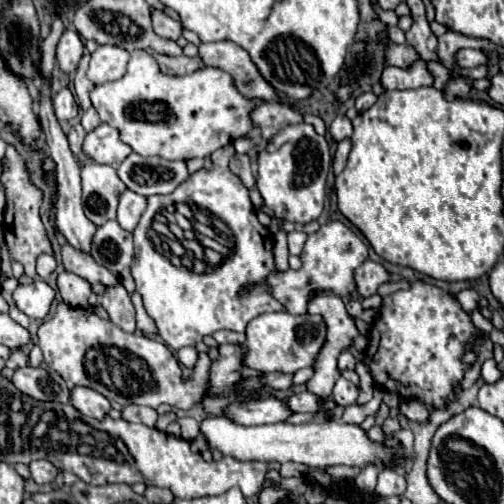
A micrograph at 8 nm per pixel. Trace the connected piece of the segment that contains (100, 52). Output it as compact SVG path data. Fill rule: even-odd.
M99 46L89 60L87 78L93 84L105 84L119 80L127 72L129 52L119 46Z

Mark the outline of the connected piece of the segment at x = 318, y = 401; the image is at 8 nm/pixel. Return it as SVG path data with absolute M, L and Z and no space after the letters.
M303 390L303 392L293 394L291 398L287 398L287 404L289 404L289 408L295 410L295 412L315 412L315 410L321 408L323 398L311 394L311 392L307 392L307 390Z

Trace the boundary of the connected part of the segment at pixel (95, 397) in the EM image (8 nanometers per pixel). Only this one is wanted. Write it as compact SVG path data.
M75 386L71 390L71 404L81 414L97 418L97 420L101 420L111 410L111 404L105 396L99 396L99 392L95 392L91 388L79 388L79 386Z

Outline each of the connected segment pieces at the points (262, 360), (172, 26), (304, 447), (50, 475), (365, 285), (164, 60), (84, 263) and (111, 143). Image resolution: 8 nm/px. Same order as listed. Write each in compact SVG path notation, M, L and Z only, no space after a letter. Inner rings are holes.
M271 312L255 316L247 326L247 356L245 366L259 372L297 372L315 362L319 348L323 348L327 328L323 328L323 316L303 314L293 316L289 312Z
M153 8L151 20L153 20L153 30L155 30L157 36L171 38L171 40L177 40L181 36L181 22L169 18L165 12Z
M205 418L199 424L201 434L207 438L209 450L219 450L223 456L231 456L235 460L259 460L259 462L301 462L313 468L325 466L377 466L391 468L397 460L407 460L403 452L393 446L369 440L367 432L357 424L345 424L337 420L323 420L311 424L263 424L263 426L241 426L229 418Z
M35 460L35 462L29 464L29 470L31 470L31 478L37 484L53 482L55 476L57 476L57 468L49 460Z
M365 260L361 264L361 268L357 270L355 274L355 280L357 280L357 290L361 296L373 296L377 294L377 288L385 282L391 280L391 274L379 264L379 262L373 262L373 260Z
M151 52L155 56L155 60L159 62L161 70L165 74L175 74L175 76L181 76L181 74L191 74L195 70L199 70L203 64L199 60L199 56L195 58L187 58L187 56L177 56L177 58L171 58L171 56L163 56L163 54L157 54L157 52Z
M57 232L55 236L61 246L61 258L63 258L65 270L75 272L77 276L85 278L89 284L97 284L97 282L103 286L119 284L119 278L115 274L111 274L107 268L97 266L95 260L87 252L79 252L77 248L71 248L71 244L67 244L67 240L61 232Z
M99 124L99 128L87 132L83 154L97 164L119 164L131 154L131 146L121 142L115 128L109 124Z

